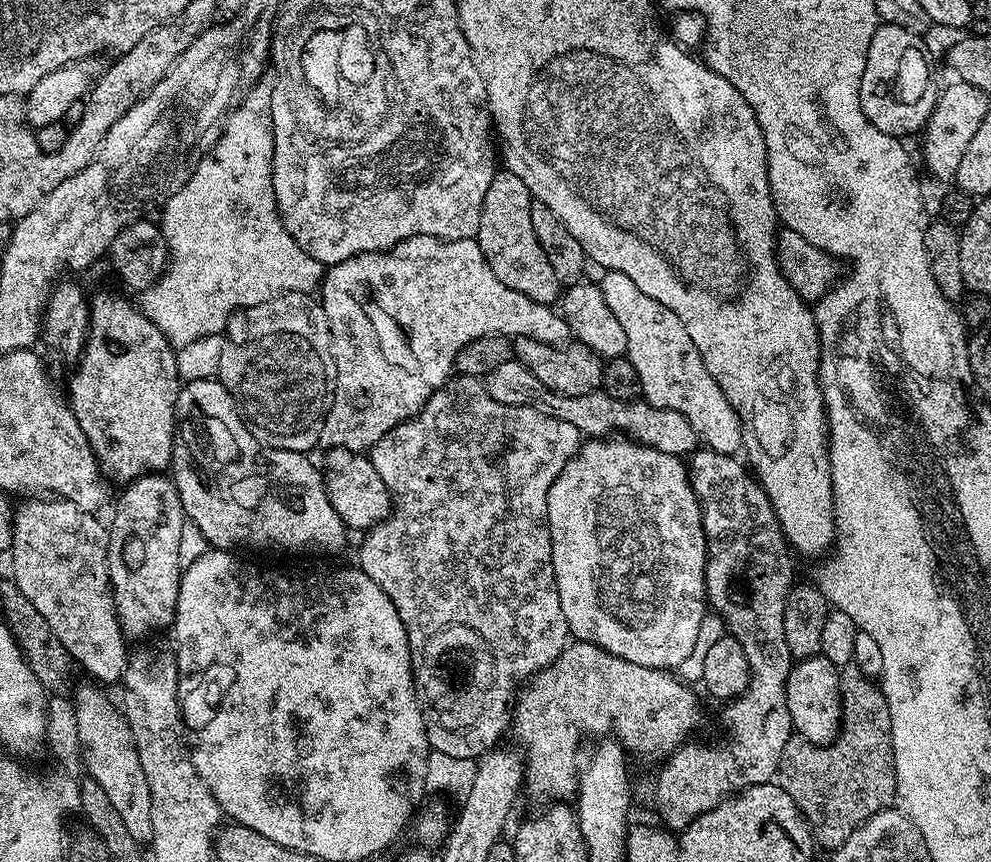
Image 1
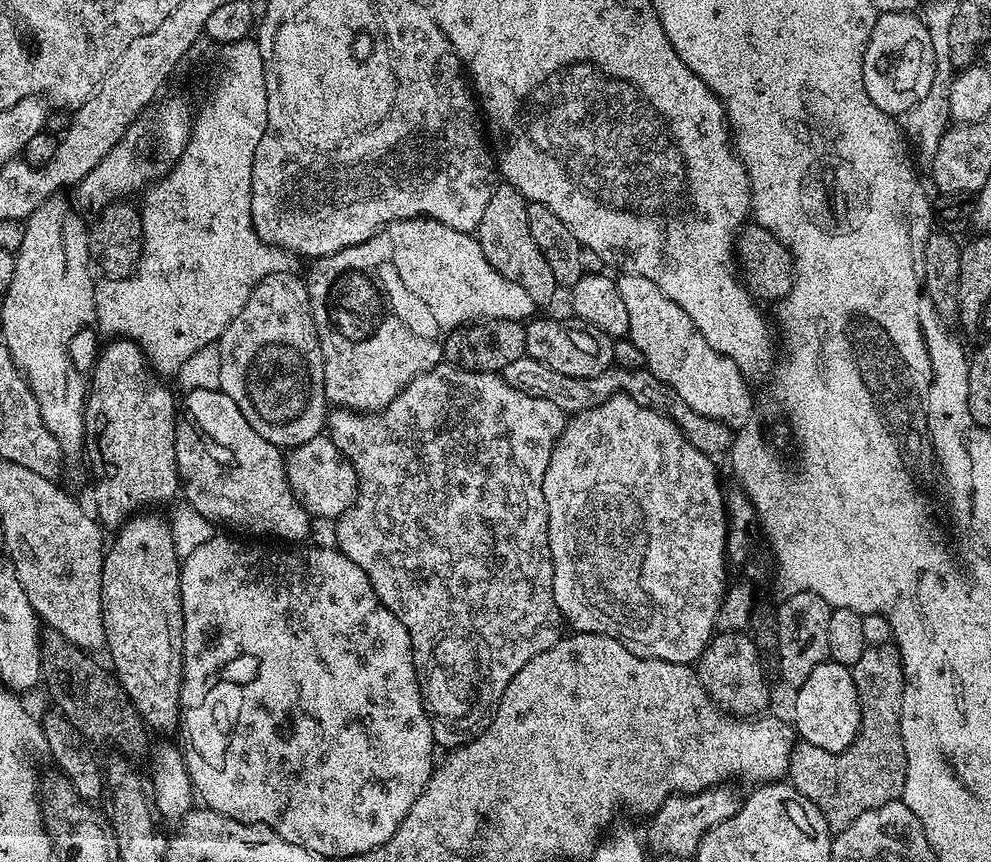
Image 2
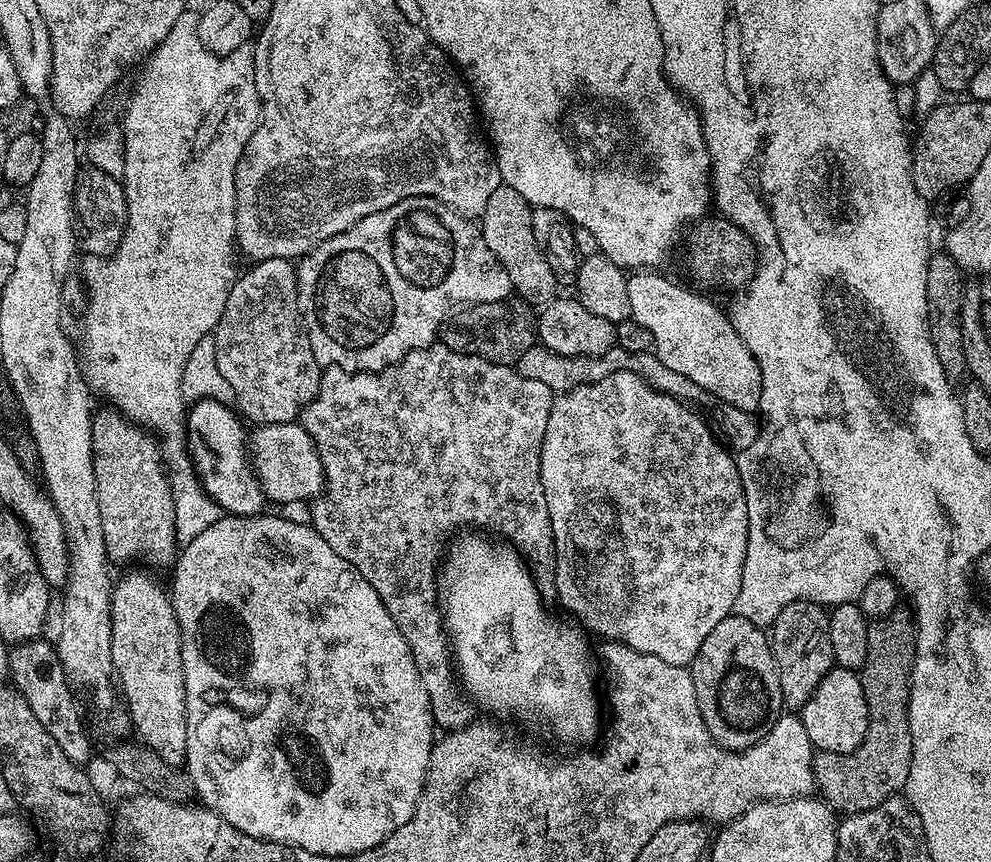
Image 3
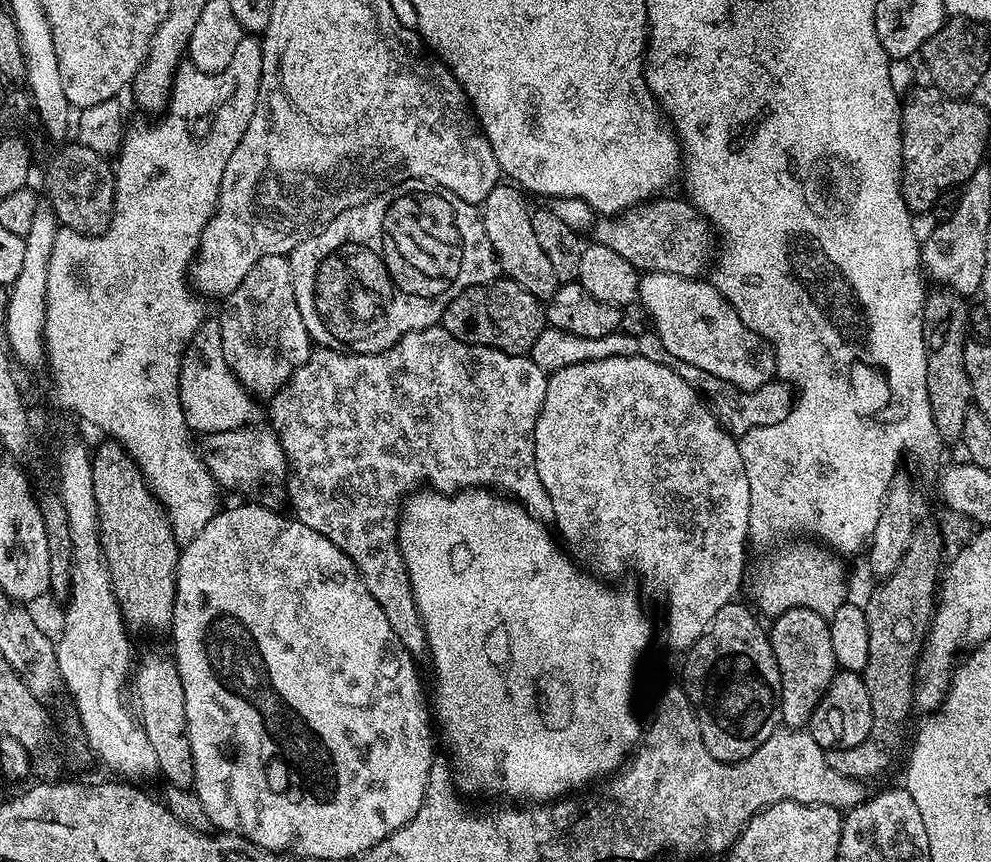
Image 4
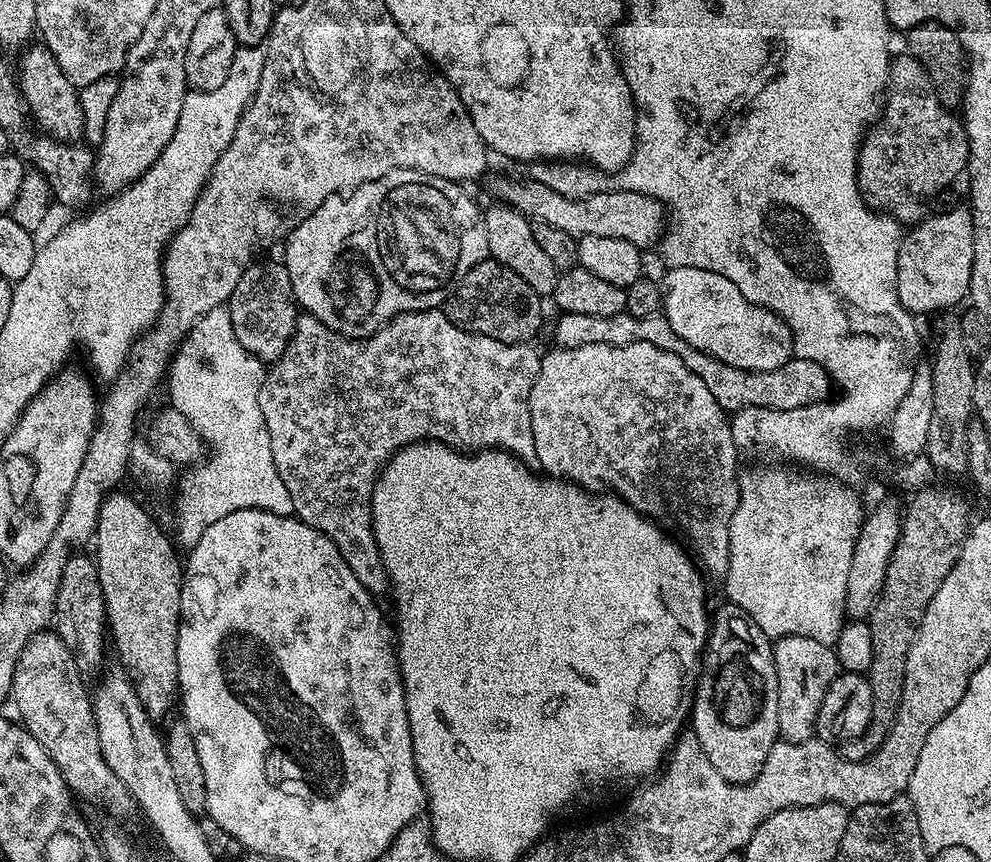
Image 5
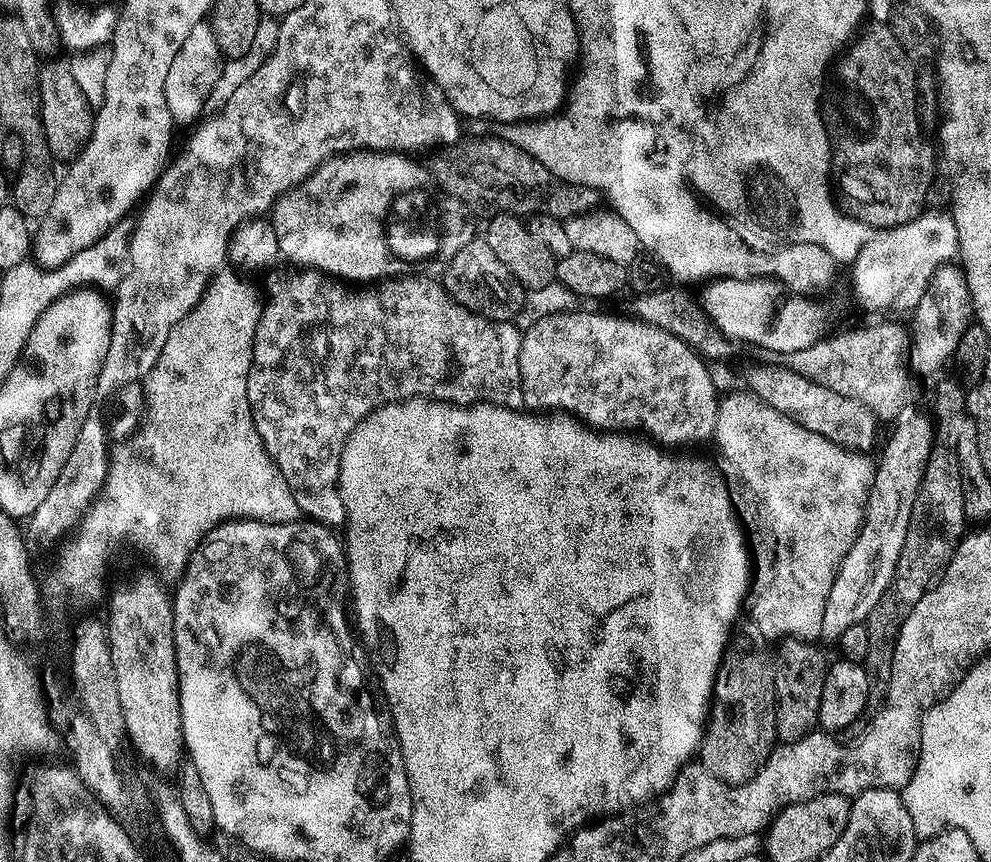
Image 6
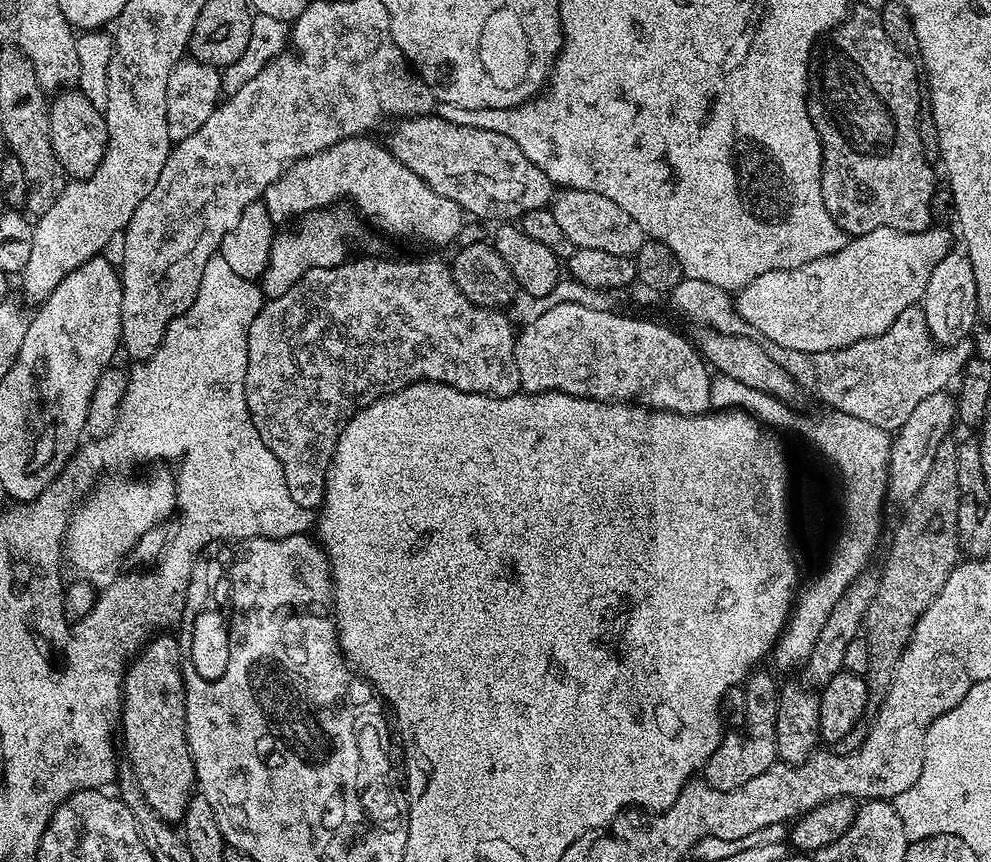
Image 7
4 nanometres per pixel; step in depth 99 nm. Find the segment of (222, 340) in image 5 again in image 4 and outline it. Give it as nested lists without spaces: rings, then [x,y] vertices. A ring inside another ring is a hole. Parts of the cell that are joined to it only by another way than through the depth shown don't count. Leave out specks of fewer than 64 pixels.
[[[216,318],[205,319],[204,325],[194,334],[184,351],[180,367],[180,397],[184,421],[193,433],[221,432],[234,430],[253,423],[256,408],[253,397],[239,378],[232,373],[222,350],[222,330]]]

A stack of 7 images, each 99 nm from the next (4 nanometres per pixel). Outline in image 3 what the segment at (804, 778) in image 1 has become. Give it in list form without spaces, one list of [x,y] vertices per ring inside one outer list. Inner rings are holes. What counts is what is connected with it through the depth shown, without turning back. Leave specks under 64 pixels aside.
[[[897,610],[884,620],[875,621],[869,627],[870,646],[866,654],[866,662],[859,669],[862,690],[866,694],[868,707],[868,729],[866,738],[853,752],[834,754],[833,752],[815,753],[812,769],[816,775],[816,787],[825,804],[837,814],[853,816],[866,810],[874,810],[891,796],[899,796],[904,792],[906,782],[910,778],[910,762],[912,761],[912,735],[908,721],[909,686],[912,685],[912,671],[916,661],[916,622],[911,611]]]

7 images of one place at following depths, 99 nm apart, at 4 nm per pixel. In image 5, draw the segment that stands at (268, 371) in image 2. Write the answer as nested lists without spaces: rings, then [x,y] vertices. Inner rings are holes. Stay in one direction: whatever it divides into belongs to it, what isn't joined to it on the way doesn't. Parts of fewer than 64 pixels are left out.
[[[253,262],[238,278],[234,294],[226,305],[230,322],[234,324],[234,334],[238,342],[261,362],[275,362],[284,353],[296,329],[298,303],[290,286],[290,274],[283,263],[259,264]]]

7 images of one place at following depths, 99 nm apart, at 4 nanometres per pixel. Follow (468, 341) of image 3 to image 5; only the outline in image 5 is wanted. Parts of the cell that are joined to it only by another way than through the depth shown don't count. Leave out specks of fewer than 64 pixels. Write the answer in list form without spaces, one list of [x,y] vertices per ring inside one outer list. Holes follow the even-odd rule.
[[[489,258],[480,261],[455,281],[442,310],[452,313],[452,321],[467,332],[494,338],[503,344],[523,344],[535,341],[535,336],[540,332],[540,323],[544,320],[540,304],[542,297],[530,290],[530,286],[526,286],[526,282],[522,282],[514,270]]]

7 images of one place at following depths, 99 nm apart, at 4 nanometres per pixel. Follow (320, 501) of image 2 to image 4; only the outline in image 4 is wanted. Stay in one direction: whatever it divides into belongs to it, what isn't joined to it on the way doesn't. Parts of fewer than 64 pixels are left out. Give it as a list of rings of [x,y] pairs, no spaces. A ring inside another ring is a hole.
[[[245,426],[221,432],[206,432],[199,437],[198,455],[221,489],[256,488],[271,480],[283,481],[289,475],[288,459],[280,445],[280,439],[270,426],[256,428]]]

